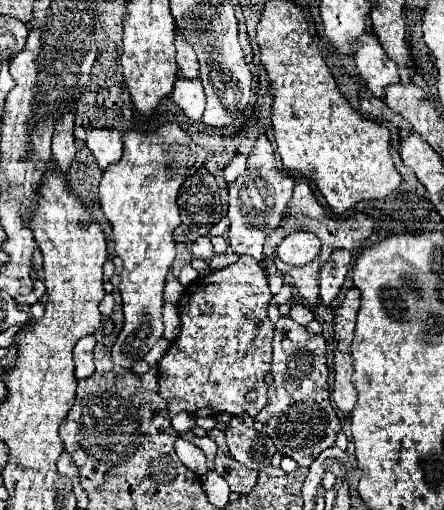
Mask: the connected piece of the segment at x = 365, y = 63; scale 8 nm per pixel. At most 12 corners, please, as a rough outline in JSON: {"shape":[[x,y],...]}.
{"shape":[[375,34],[361,38],[355,64],[375,98],[399,82]]}

